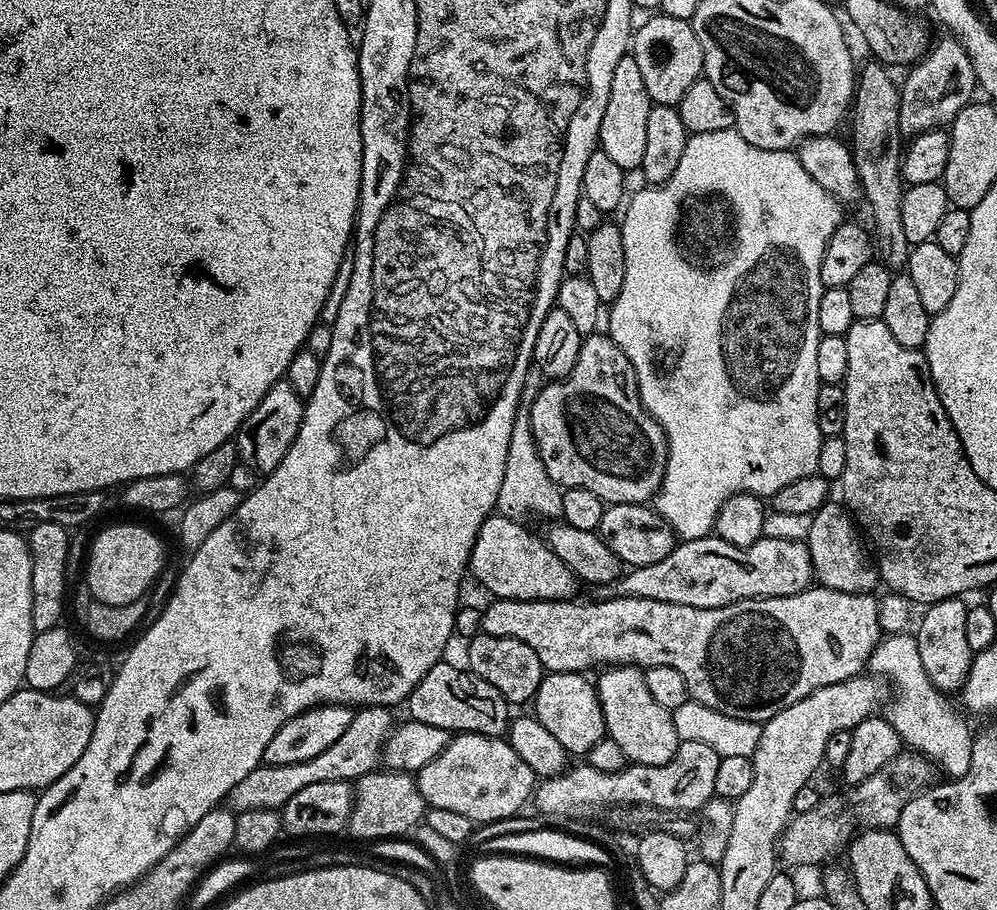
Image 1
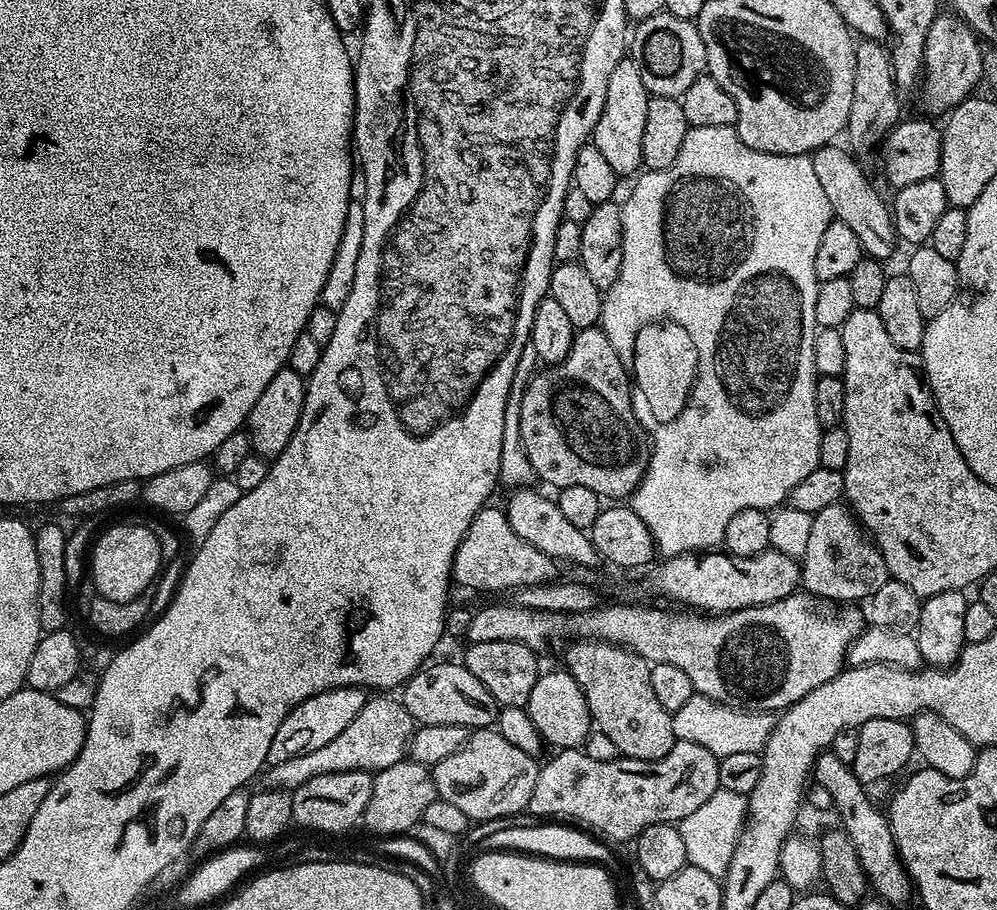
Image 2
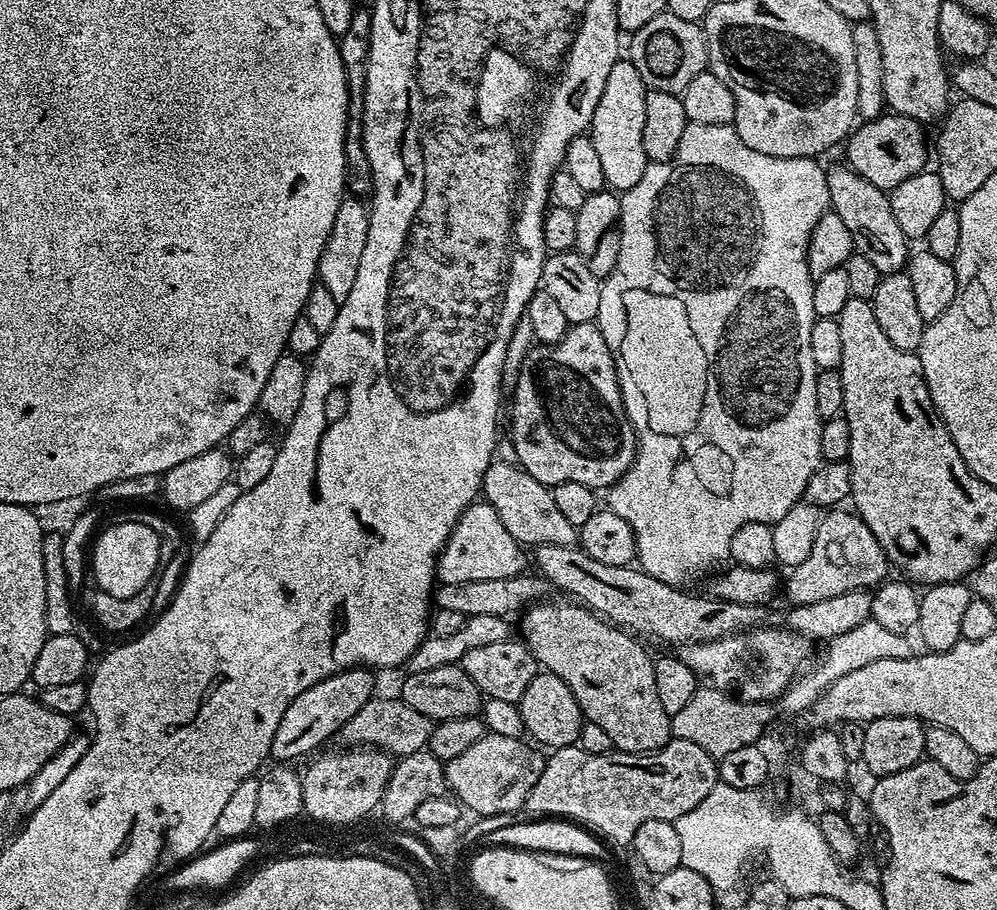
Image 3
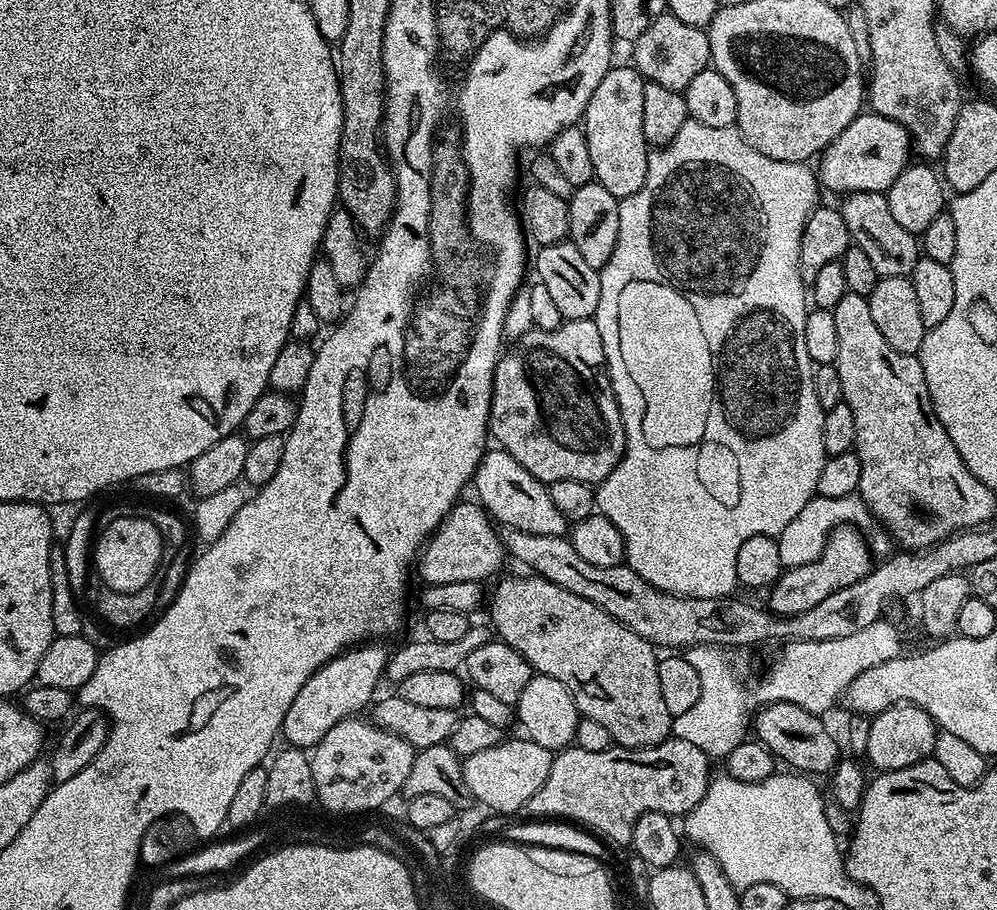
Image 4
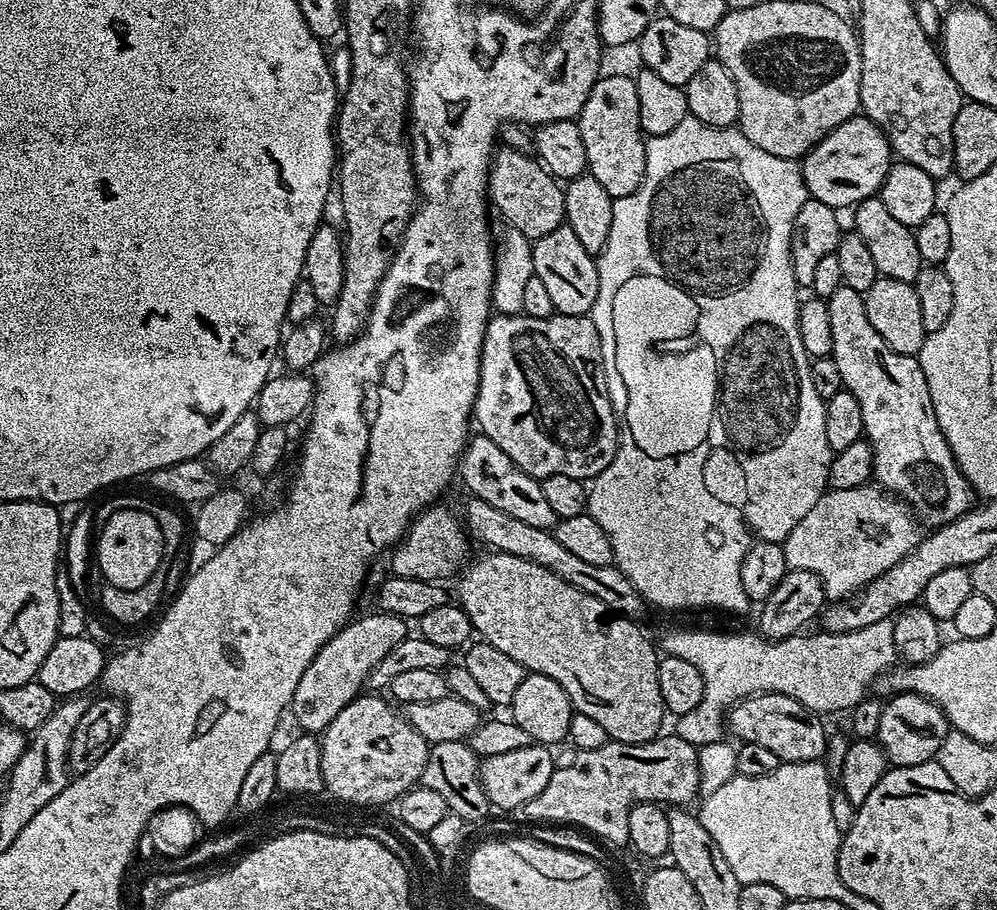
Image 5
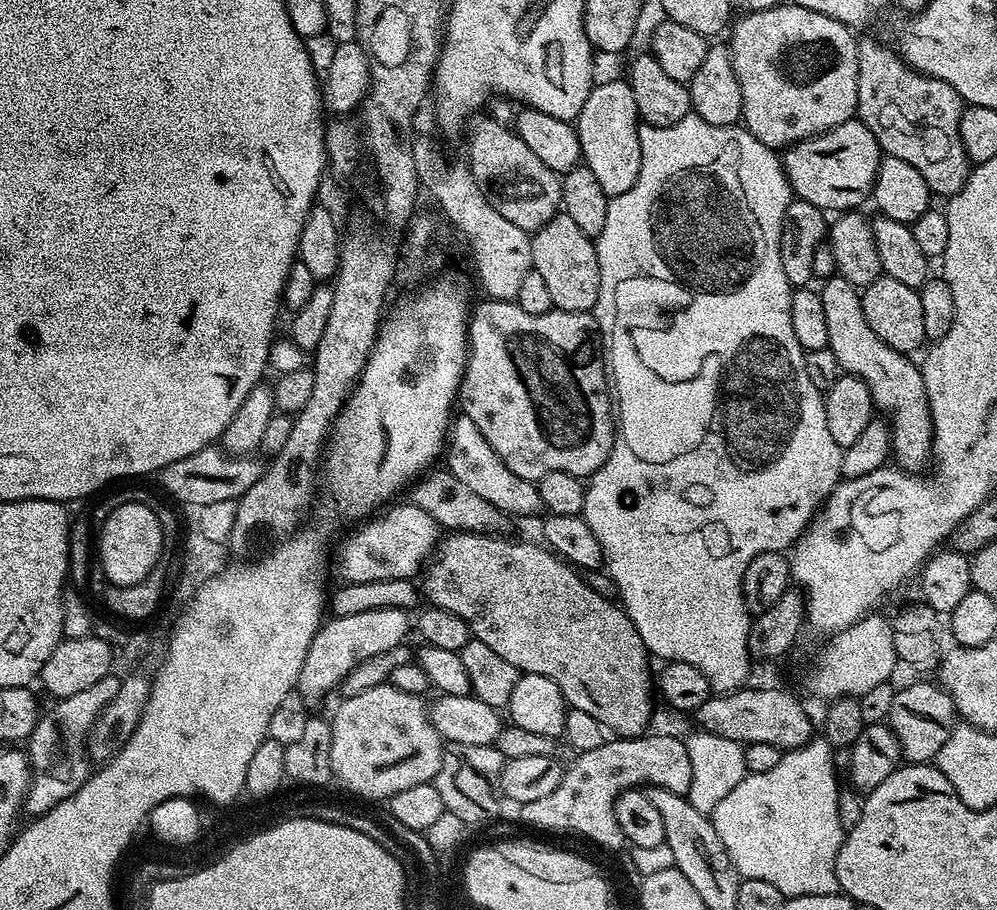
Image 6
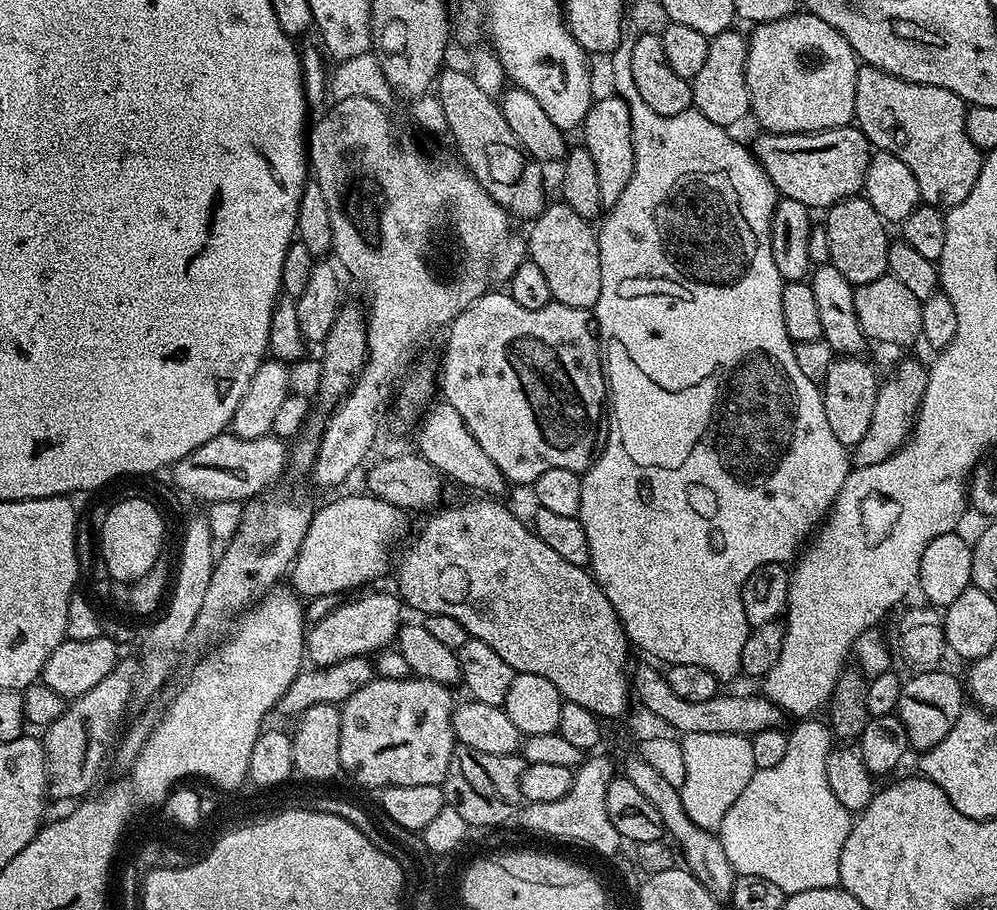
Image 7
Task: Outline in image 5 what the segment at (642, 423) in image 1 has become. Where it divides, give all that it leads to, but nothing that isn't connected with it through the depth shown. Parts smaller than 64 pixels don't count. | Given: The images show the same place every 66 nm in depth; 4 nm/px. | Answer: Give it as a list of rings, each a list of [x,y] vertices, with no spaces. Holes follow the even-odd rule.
[[[523,314],[493,315],[488,321],[488,329],[484,335],[484,345],[480,355],[480,381],[478,382],[476,401],[472,407],[475,427],[477,424],[480,427],[477,429],[486,438],[490,438],[490,442],[494,442],[494,446],[503,450],[506,458],[510,458],[510,462],[517,464],[526,475],[534,477],[535,480],[542,481],[550,474],[566,474],[569,478],[578,478],[585,482],[595,480],[598,474],[602,474],[602,470],[606,470],[606,466],[610,466],[621,438],[621,433],[618,431],[618,416],[617,413],[616,416],[612,413],[612,400],[608,397],[610,389],[604,362],[600,335],[594,326],[591,315],[561,316],[553,314],[546,318],[530,318]]]

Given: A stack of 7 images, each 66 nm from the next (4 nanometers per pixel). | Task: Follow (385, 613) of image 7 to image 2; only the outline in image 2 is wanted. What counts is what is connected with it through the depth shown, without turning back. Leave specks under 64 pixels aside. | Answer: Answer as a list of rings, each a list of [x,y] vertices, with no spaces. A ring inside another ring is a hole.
[[[331,688],[322,694],[314,694],[306,698],[306,702],[294,706],[294,710],[286,714],[282,726],[278,726],[274,742],[270,742],[268,764],[286,762],[286,758],[294,758],[303,752],[327,746],[331,740],[338,738],[338,734],[342,734],[342,730],[346,730],[346,726],[350,726],[350,722],[354,722],[354,718],[358,718],[358,710],[366,706],[368,697],[369,693],[363,688]]]

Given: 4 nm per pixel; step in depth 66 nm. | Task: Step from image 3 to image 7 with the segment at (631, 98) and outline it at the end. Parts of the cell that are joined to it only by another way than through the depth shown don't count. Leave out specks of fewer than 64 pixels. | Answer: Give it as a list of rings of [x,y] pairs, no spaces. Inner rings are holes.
[[[615,94],[604,96],[601,100],[599,97],[584,119],[583,132],[583,147],[587,148],[594,158],[594,164],[598,166],[598,190],[602,194],[602,202],[605,206],[614,205],[622,190],[626,190],[626,182],[630,182],[634,174],[634,142],[628,100]]]

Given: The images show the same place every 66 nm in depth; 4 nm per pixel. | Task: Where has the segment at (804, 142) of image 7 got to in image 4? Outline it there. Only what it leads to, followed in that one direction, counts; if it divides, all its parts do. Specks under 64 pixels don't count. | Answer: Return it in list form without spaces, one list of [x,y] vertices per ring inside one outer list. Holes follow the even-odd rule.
[[[871,110],[861,111],[860,115],[830,142],[830,146],[825,148],[818,157],[818,180],[825,189],[839,194],[850,192],[883,192],[887,193],[890,186],[894,186],[894,178],[902,174],[904,168],[907,168],[914,156],[914,145],[912,137],[898,122],[894,122],[885,116],[879,116],[877,112]]]

